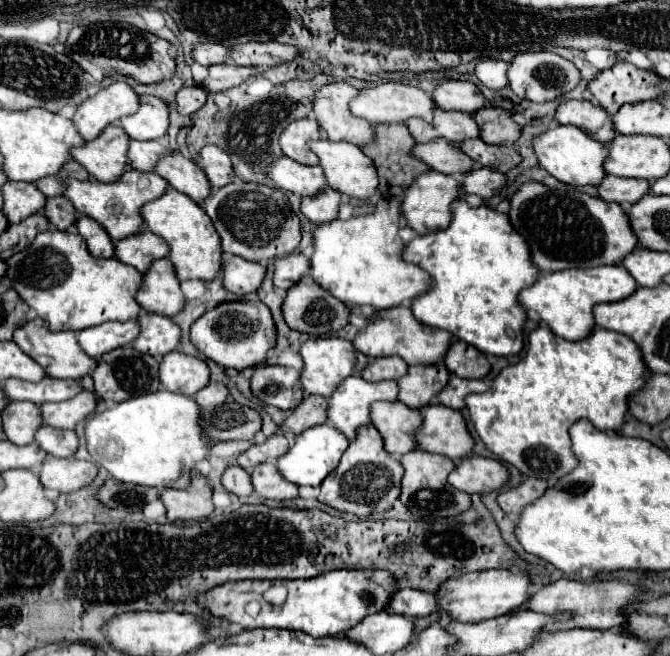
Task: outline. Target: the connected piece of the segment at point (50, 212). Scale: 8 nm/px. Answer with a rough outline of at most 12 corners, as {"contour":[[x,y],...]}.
{"contour":[[65,196],[47,198],[43,214],[57,230],[79,218]]}

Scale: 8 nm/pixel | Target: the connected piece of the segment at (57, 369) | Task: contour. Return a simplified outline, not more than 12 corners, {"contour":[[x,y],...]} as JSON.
{"contour":[[41,318],[13,338],[53,378],[97,368],[73,330],[51,332]]}

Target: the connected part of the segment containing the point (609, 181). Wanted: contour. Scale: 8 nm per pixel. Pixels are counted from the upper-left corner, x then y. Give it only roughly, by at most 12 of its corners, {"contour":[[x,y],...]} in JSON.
{"contour":[[605,176],[599,198],[633,206],[649,180]]}

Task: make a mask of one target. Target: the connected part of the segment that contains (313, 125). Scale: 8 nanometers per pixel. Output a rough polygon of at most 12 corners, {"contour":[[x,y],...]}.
{"contour":[[297,120],[279,138],[285,156],[315,166],[309,142],[321,138],[317,120]]}

